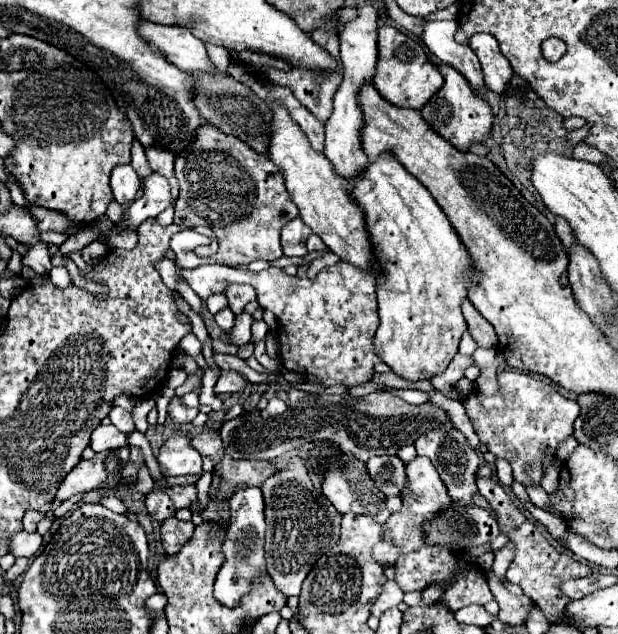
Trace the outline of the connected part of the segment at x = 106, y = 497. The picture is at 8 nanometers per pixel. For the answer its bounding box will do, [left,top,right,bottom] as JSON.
[99,494,127,514]

